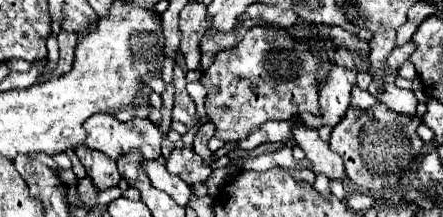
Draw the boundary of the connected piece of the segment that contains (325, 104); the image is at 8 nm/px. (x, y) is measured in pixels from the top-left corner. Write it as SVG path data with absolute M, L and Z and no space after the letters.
M353 54L353 58L357 58L355 70L345 70L345 66L333 64L333 70L329 70L329 82L323 82L319 90L319 114L300 115L307 126L333 128L343 118L351 102L351 88L355 86L355 76L361 72L361 66L363 66L363 60L359 58L359 54Z

